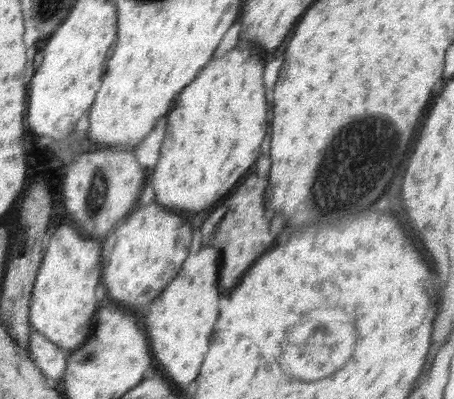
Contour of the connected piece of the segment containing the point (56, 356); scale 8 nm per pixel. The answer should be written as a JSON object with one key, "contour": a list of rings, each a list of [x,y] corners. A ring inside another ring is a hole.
{"contour":[[[35,331],[30,335],[28,350],[39,370],[53,382],[63,377],[68,357],[73,353],[72,350],[60,348],[58,344]]]}

